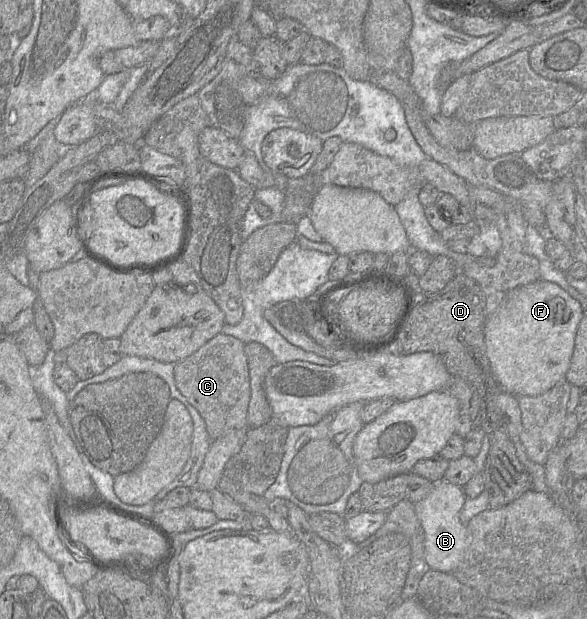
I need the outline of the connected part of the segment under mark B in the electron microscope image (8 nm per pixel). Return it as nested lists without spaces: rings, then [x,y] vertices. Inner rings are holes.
[[[441,480],[424,499],[415,504],[424,533],[426,561],[432,570],[453,573],[464,558],[469,545],[469,533],[460,520],[460,513],[466,499],[463,488]]]

